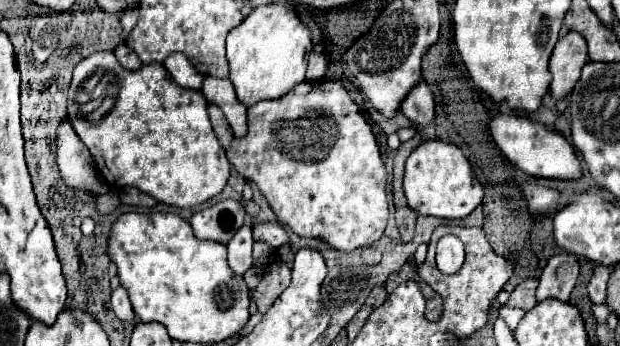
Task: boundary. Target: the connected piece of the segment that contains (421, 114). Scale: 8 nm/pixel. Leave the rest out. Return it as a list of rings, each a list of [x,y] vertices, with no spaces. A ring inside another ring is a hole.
[[[420,81],[410,93],[408,99],[404,99],[402,103],[402,113],[414,123],[414,125],[430,125],[434,119],[434,95],[430,91],[430,87]]]

